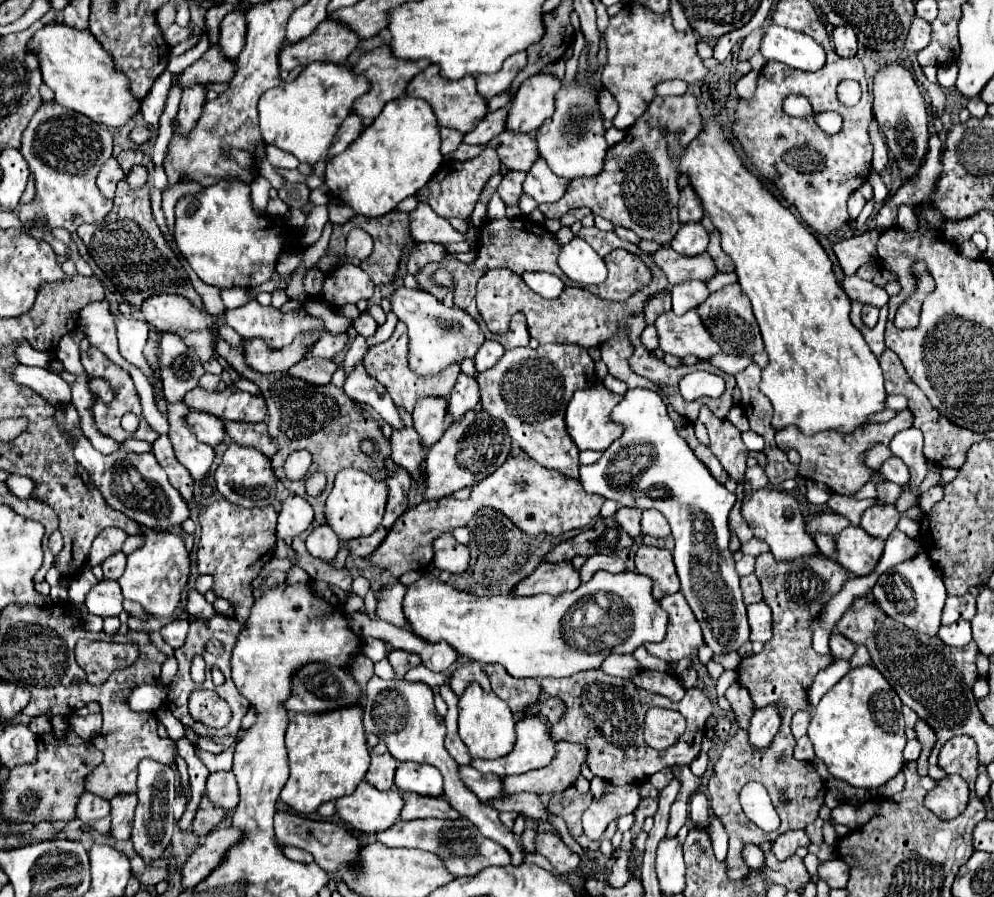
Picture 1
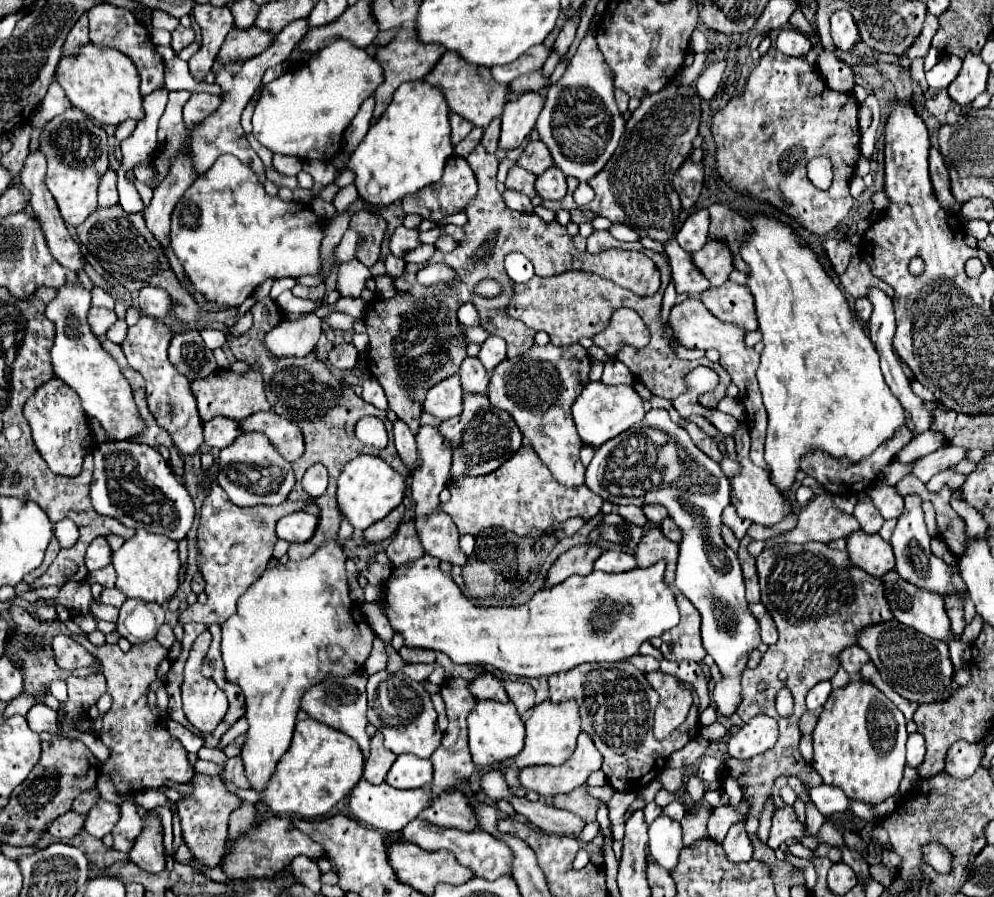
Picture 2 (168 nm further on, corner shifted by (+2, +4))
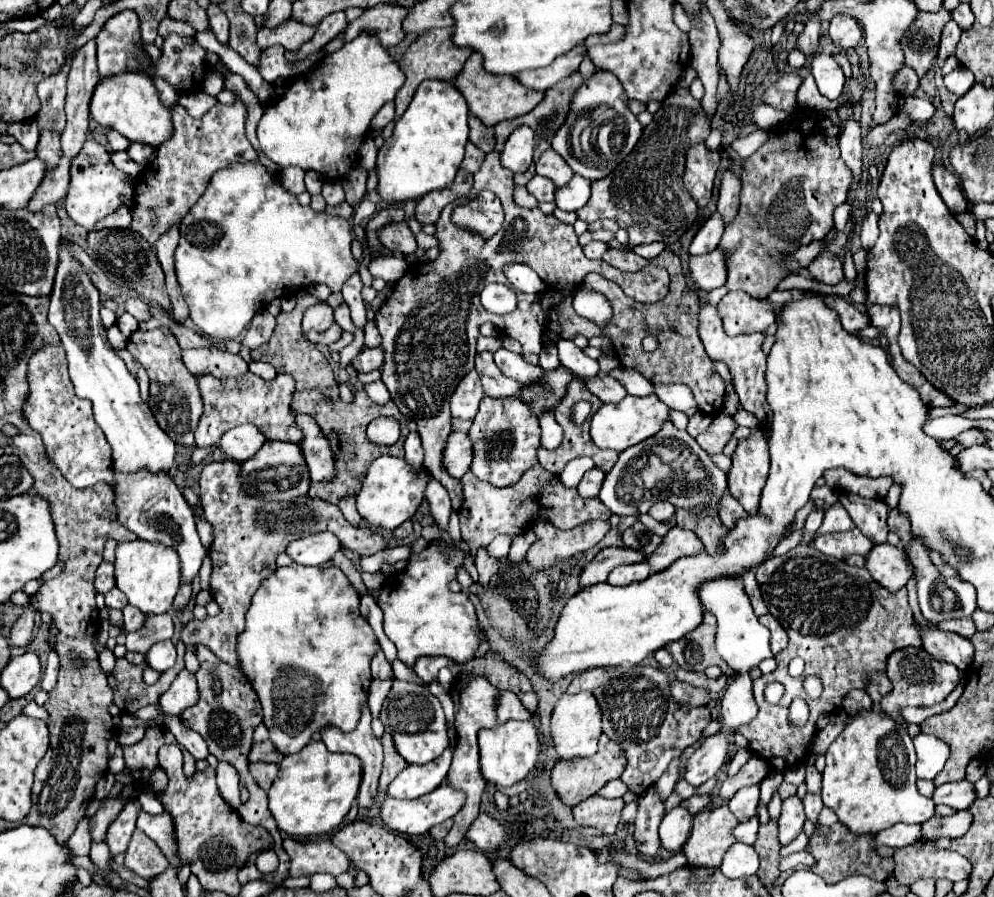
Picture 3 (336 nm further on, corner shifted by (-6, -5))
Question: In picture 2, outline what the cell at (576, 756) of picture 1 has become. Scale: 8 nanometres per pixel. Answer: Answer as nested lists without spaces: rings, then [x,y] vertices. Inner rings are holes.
[[[579,734],[573,756],[561,766],[529,766],[519,772],[519,782],[541,796],[571,792],[585,784],[587,776],[601,768],[603,756],[587,734]]]

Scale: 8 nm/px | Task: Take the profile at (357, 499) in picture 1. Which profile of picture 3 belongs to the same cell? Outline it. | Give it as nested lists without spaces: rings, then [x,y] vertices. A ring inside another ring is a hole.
[[[379,457],[371,463],[363,487],[357,495],[357,511],[371,525],[381,529],[397,529],[401,523],[411,519],[425,499],[425,483],[429,483],[431,473],[423,467],[417,471],[413,465],[405,463],[401,457]]]

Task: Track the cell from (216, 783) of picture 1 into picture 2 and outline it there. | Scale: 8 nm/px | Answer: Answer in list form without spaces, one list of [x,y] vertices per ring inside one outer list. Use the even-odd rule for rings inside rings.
[[[235,756],[235,758],[229,758],[225,768],[223,768],[223,774],[221,774],[221,780],[227,784],[235,784],[237,788],[249,788],[249,782],[245,778],[245,772],[243,772],[243,764],[241,764],[241,758]]]

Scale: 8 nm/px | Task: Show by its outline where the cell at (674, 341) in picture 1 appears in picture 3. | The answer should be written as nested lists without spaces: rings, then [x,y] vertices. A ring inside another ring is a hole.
[[[703,305],[701,311],[699,311],[699,335],[701,335],[701,341],[705,345],[705,351],[707,355],[713,359],[713,361],[723,361],[729,369],[731,369],[731,375],[733,375],[733,383],[735,383],[735,391],[737,391],[737,397],[739,397],[739,403],[745,411],[753,413],[759,423],[761,423],[761,429],[765,433],[769,433],[769,423],[771,423],[771,409],[769,409],[769,403],[765,399],[767,395],[767,383],[765,383],[765,367],[767,367],[767,355],[763,353],[761,345],[763,345],[763,339],[765,335],[763,333],[753,333],[753,335],[737,335],[737,337],[729,337],[725,331],[723,331],[723,325],[721,325],[721,315],[717,311],[717,307],[713,305]]]

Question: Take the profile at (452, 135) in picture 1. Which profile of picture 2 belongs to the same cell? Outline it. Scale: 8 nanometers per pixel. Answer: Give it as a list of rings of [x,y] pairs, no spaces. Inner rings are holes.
[[[453,112],[449,116],[449,124],[451,124],[451,144],[453,146],[457,146],[471,132],[471,128],[473,128],[471,122],[467,122],[465,118],[461,118],[461,116],[453,114]]]

